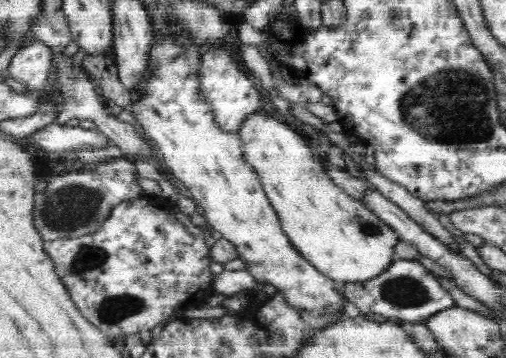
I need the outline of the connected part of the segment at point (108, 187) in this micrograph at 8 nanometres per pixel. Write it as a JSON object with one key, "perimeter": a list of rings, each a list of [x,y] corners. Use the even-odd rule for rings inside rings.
{"perimeter":[[[116,158],[110,162],[100,163],[98,170],[73,170],[70,174],[62,174],[58,178],[52,178],[48,182],[48,188],[44,194],[34,194],[32,220],[34,227],[41,234],[43,242],[61,238],[78,238],[98,230],[103,222],[110,216],[112,208],[124,200],[140,198],[142,189],[136,181],[138,176],[135,164],[125,158]]]}

